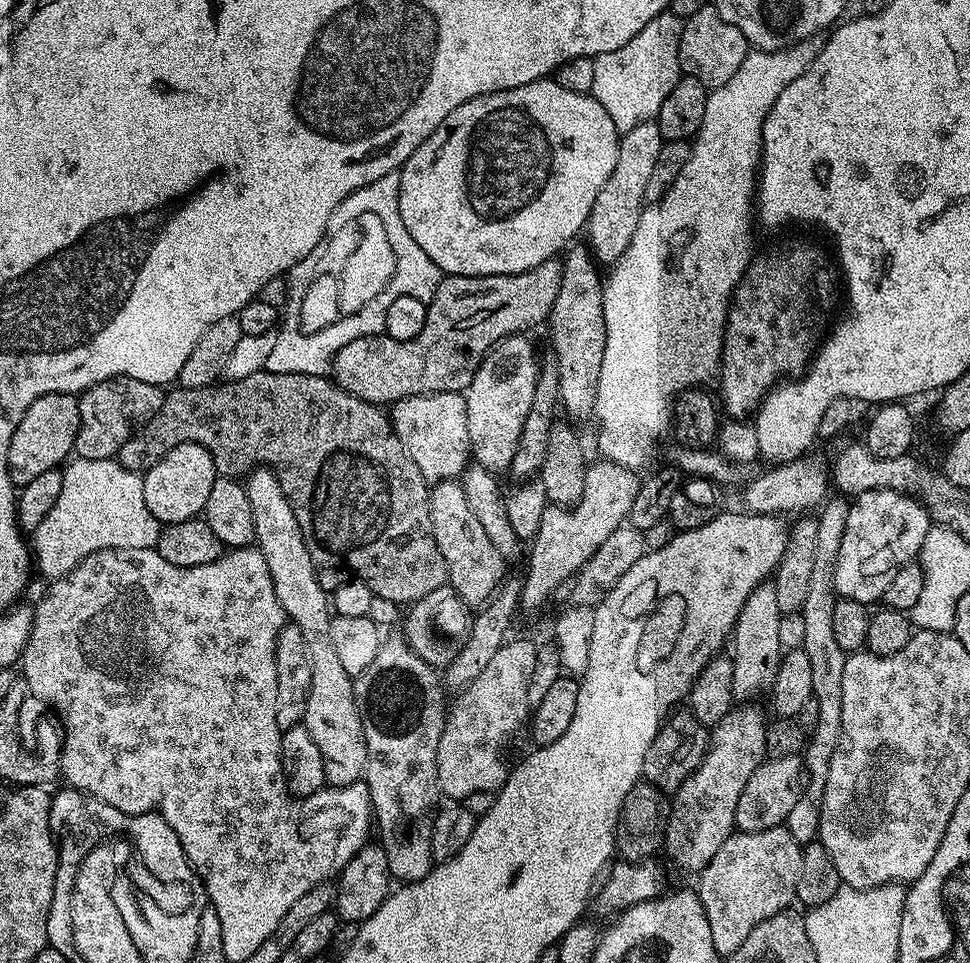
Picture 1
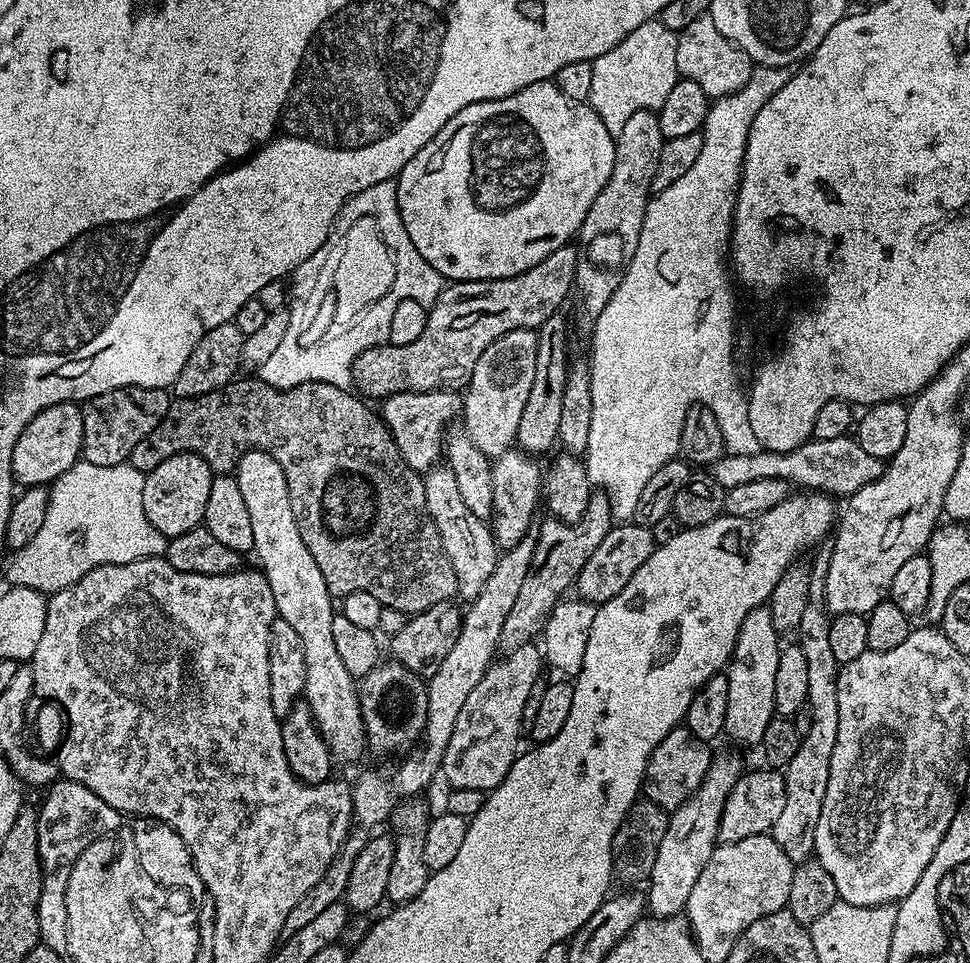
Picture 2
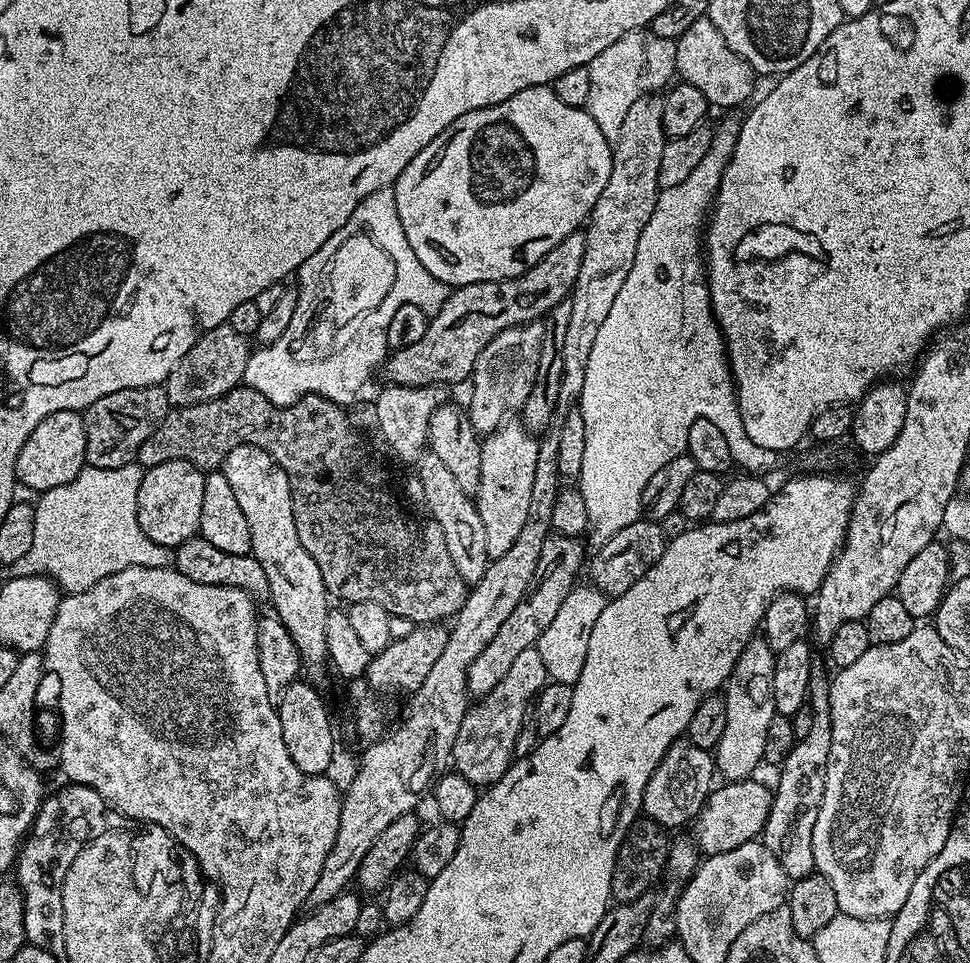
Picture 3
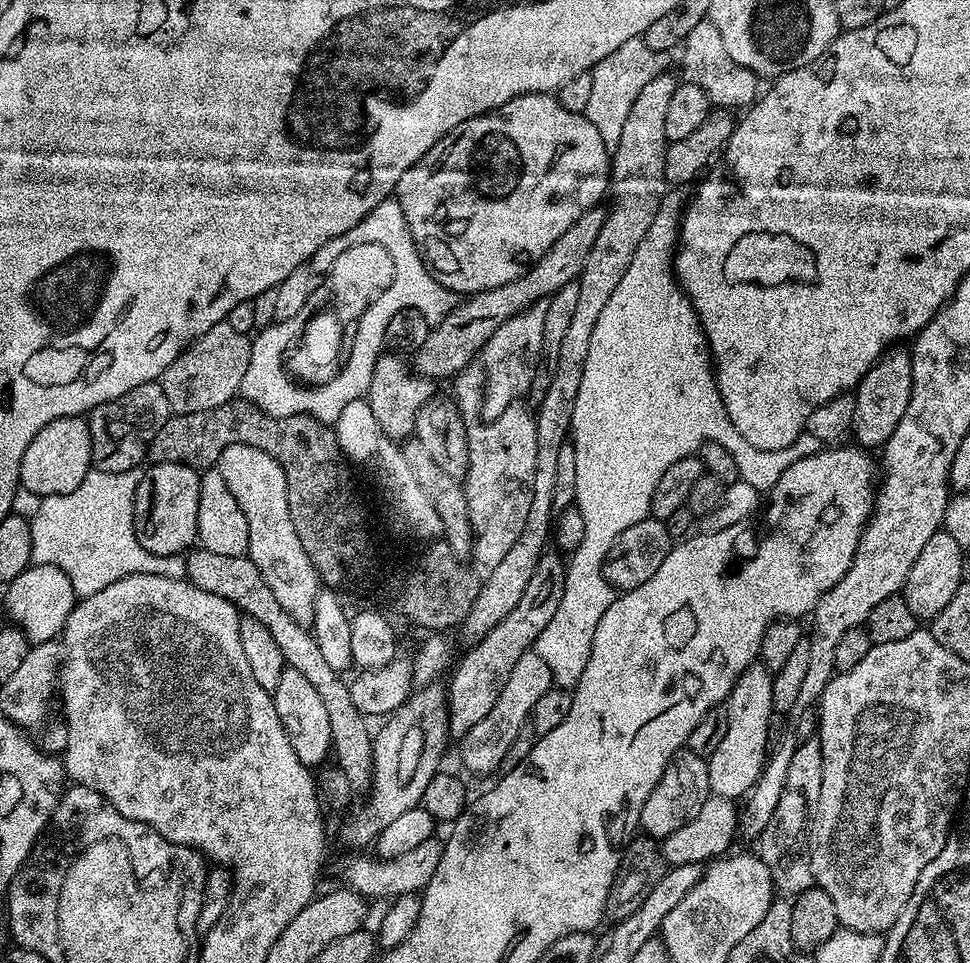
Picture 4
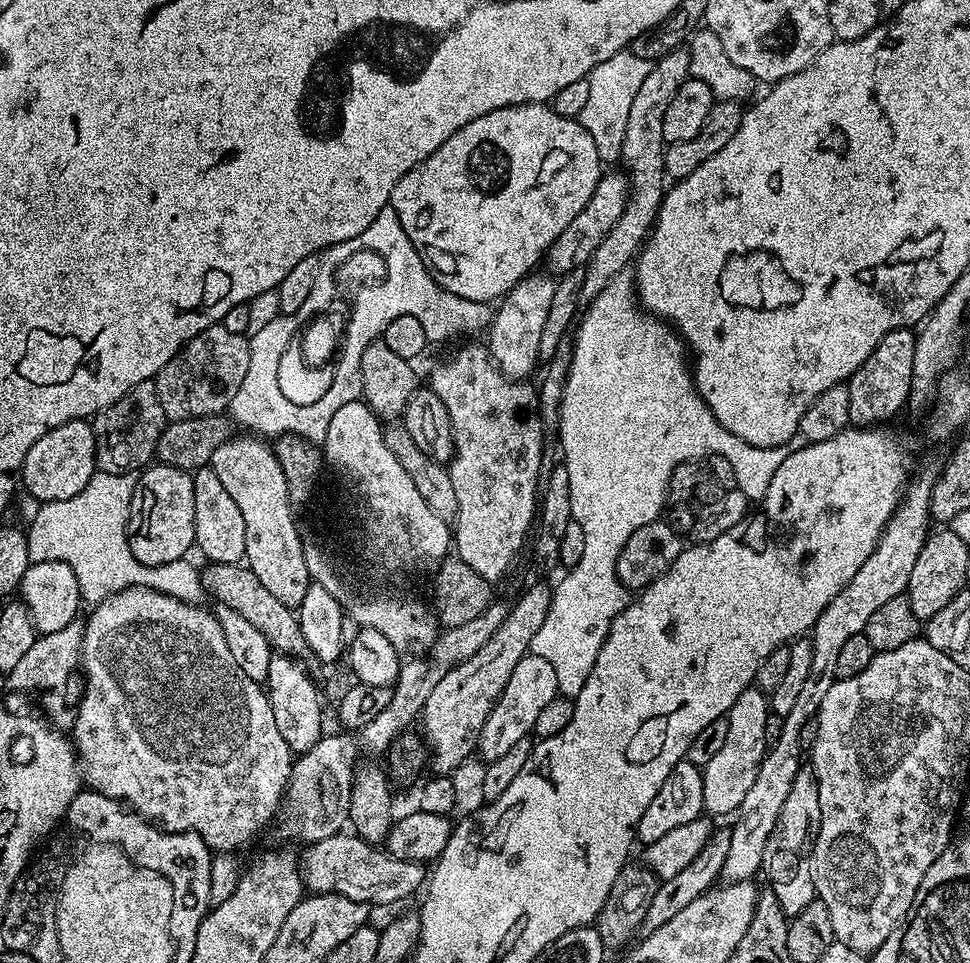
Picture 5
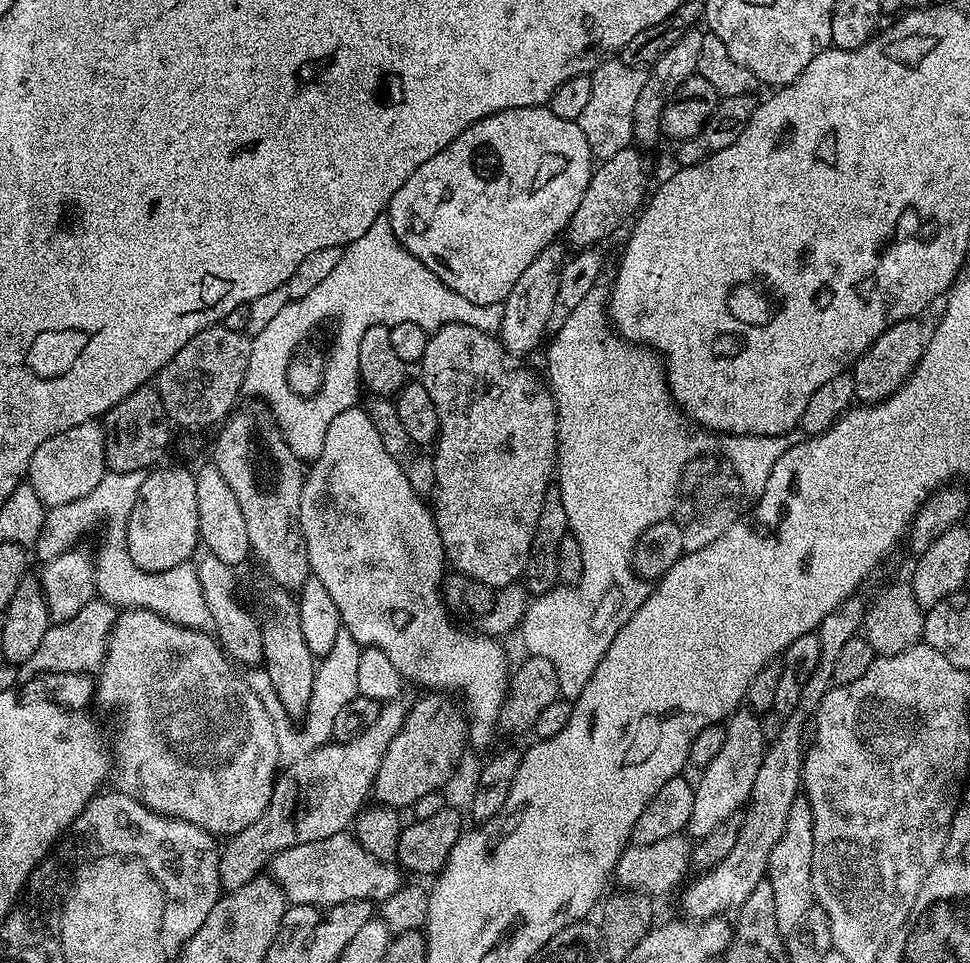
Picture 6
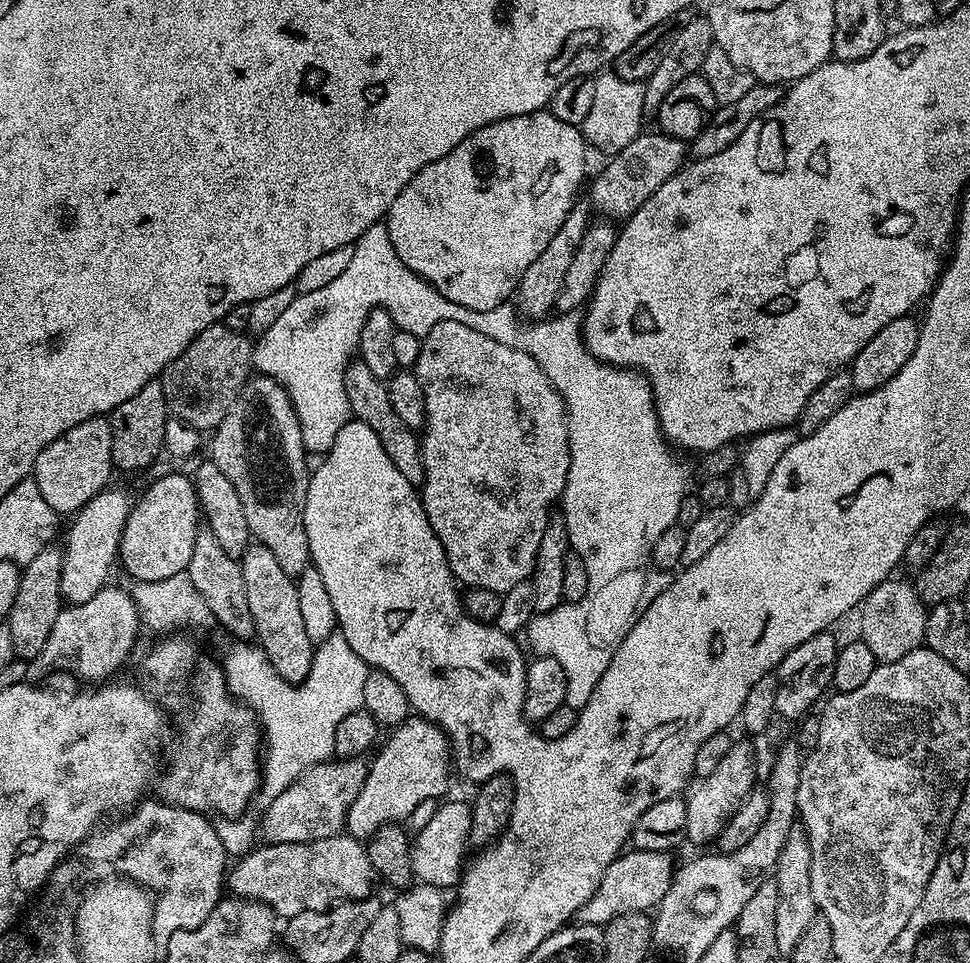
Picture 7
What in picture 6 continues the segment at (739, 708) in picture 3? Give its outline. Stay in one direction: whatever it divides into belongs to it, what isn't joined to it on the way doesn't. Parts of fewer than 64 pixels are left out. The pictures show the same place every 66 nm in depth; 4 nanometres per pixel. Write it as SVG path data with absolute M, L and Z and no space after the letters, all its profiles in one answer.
M737 711L727 721L724 744L716 757L703 769L704 777L701 778L700 785L695 785L694 810L687 827L693 837L710 834L710 830L717 828L723 820L733 819L737 815L735 812L739 813L749 801L755 786L755 776L766 751L766 741L764 732L760 729L760 720L751 711L748 712Z

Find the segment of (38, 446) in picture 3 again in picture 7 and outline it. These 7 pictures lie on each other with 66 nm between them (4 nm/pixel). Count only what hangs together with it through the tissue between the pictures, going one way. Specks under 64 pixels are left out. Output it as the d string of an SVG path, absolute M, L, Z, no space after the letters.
M97 418L87 420L70 430L66 430L66 434L54 438L54 442L50 442L50 446L42 449L36 459L34 479L38 490L42 490L42 498L46 498L46 503L57 514L64 514L64 512L75 514L81 508L85 508L103 488L109 487L111 480L108 479L111 478L112 472L114 473L112 463L112 425L107 419Z

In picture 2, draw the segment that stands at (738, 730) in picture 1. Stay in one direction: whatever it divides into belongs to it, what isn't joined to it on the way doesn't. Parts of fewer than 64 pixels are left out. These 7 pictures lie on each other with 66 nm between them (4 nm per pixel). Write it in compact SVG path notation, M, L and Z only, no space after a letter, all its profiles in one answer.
M734 756L713 757L707 770L706 778L682 804L669 815L665 837L658 846L658 855L654 860L654 870L648 879L646 906L655 919L679 915L686 907L690 893L698 882L698 877L713 856L718 846L722 810L730 790L737 784L742 775L739 760Z

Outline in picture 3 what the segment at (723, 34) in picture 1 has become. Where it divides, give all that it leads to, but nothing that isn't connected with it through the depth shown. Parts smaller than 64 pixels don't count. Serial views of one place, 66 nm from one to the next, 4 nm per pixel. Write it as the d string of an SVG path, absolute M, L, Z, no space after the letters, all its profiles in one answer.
M705 18L694 22L694 26L690 26L690 30L679 36L675 43L677 48L675 75L683 83L702 90L702 94L713 109L736 108L739 104L747 105L753 99L752 91L756 88L758 73L741 56L734 54L730 46L726 46L726 38L718 34L718 26L714 26L712 20Z

